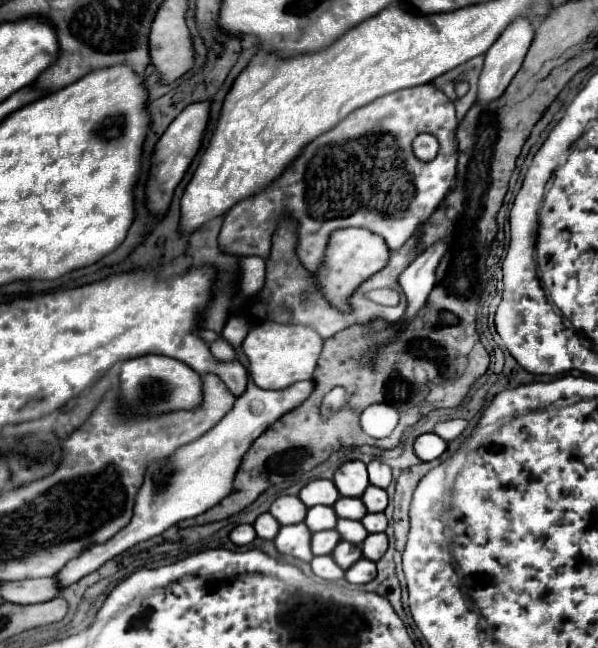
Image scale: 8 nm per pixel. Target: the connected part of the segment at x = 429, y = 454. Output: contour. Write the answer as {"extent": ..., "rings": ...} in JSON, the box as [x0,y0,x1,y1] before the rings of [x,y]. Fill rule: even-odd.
{"extent":[413,434,447,462],"rings":[[[421,434],[421,436],[415,440],[413,448],[415,448],[417,458],[423,460],[423,462],[427,462],[427,460],[439,458],[439,456],[445,452],[447,442],[441,440],[437,434]]]}

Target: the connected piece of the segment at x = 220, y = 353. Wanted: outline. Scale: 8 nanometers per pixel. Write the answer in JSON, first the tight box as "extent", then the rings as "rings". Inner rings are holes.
{"extent":[211,338,235,360],"rings":[[[219,338],[217,342],[211,344],[211,352],[215,354],[217,360],[233,360],[235,358],[235,350],[223,338]]]}

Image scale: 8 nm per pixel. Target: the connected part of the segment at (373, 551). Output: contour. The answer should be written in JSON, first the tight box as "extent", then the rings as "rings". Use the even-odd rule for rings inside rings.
{"extent":[361,534,387,562],"rings":[[[369,534],[361,544],[361,552],[365,558],[377,562],[387,552],[387,534]]]}

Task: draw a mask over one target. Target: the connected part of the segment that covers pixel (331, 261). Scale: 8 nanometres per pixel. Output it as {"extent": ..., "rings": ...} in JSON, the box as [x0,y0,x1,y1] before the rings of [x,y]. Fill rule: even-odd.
{"extent":[311,228,391,312],"rings":[[[341,228],[331,234],[325,248],[323,264],[311,276],[333,308],[337,308],[339,312],[349,312],[351,294],[361,286],[361,282],[369,280],[377,270],[383,270],[385,264],[389,264],[389,254],[391,250],[389,246],[385,246],[385,240],[381,236],[363,228]]]}

